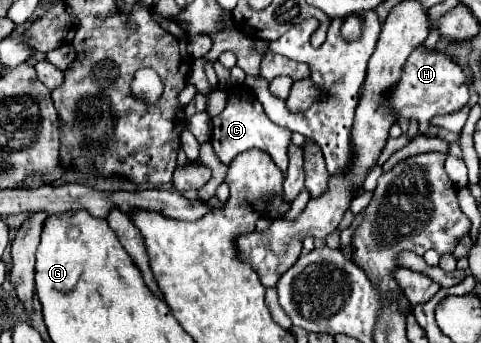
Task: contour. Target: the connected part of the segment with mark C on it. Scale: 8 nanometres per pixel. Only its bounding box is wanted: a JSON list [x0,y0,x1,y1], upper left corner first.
[212,89,292,173]

